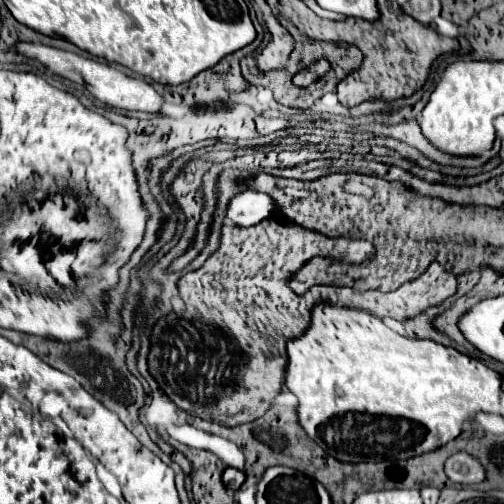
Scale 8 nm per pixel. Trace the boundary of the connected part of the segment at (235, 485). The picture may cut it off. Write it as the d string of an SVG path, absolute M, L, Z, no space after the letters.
M228 467L228 469L224 471L224 485L228 485L228 489L236 491L236 489L240 489L240 485L244 483L244 477L246 477L246 473Z

